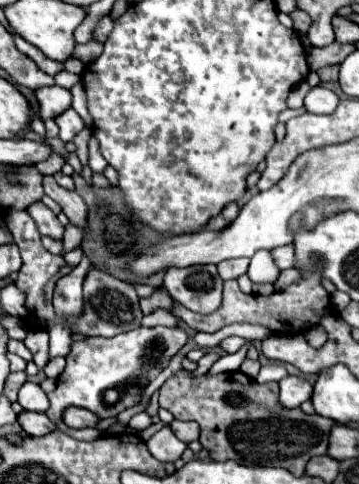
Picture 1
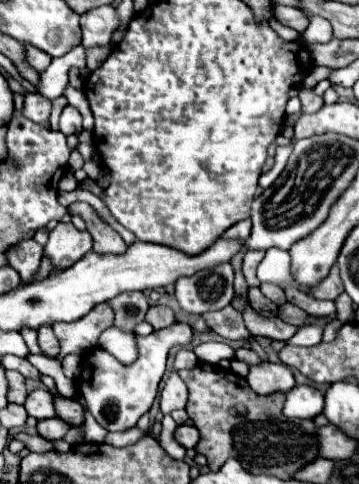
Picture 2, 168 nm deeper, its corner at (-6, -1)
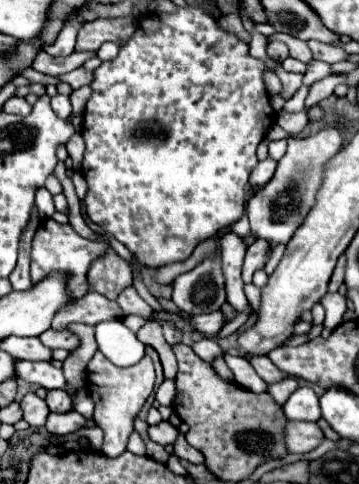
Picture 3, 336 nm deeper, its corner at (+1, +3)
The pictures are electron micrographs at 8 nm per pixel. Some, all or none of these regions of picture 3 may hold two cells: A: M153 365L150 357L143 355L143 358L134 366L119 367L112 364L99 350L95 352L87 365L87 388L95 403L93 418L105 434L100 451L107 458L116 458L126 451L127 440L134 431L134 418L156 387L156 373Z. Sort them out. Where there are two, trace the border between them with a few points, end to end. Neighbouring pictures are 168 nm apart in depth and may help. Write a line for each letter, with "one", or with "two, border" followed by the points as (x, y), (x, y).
A: one

